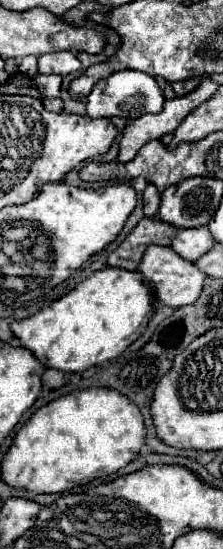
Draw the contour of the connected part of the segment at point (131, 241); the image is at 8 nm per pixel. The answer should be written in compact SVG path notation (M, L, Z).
M143 217L125 237L125 241L107 257L107 265L135 271L141 263L143 251L149 245L171 245L175 231L177 229L169 223L161 223L153 217Z

